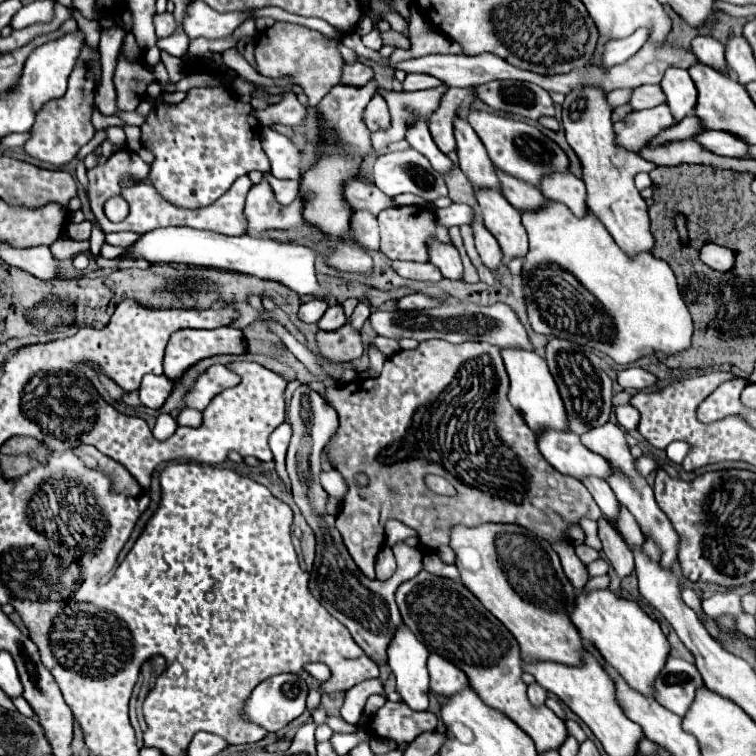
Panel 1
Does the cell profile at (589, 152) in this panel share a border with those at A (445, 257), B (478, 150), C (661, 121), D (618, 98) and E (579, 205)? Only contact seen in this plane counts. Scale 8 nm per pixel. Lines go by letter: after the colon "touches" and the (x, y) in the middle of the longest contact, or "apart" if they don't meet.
A: apart
B: apart
C: touches (618, 145)
D: touches (608, 101)
E: touches (586, 193)

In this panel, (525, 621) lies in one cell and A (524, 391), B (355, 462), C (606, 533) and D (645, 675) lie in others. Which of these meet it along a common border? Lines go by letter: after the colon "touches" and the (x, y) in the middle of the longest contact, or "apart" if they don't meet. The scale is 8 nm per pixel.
A: apart
B: touches (497, 522)
C: apart
D: touches (572, 622)

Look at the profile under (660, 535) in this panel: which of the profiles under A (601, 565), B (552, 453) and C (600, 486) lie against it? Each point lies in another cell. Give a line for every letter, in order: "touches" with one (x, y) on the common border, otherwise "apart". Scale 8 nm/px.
A: apart
B: touches (597, 454)
C: touches (613, 492)

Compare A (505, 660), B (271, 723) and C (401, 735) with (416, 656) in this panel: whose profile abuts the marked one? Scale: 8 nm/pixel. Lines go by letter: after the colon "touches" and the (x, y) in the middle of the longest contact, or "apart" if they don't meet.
A: touches (416, 637)
B: apart
C: touches (412, 708)

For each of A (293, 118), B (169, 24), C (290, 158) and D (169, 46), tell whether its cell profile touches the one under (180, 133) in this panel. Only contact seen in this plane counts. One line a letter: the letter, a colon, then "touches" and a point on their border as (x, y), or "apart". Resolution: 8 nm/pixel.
A: touches (255, 118)
B: apart
C: touches (264, 150)
D: apart

